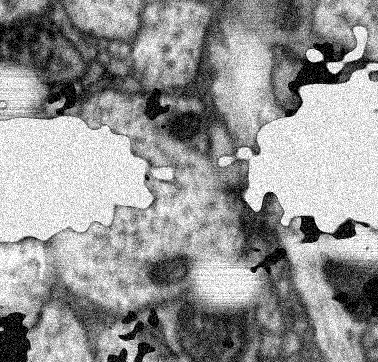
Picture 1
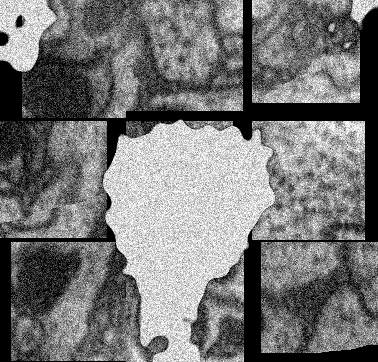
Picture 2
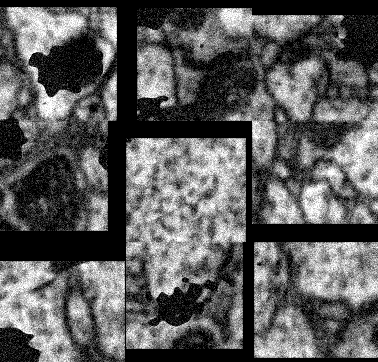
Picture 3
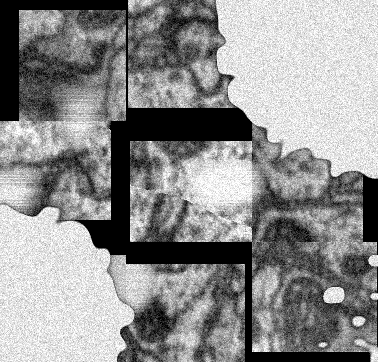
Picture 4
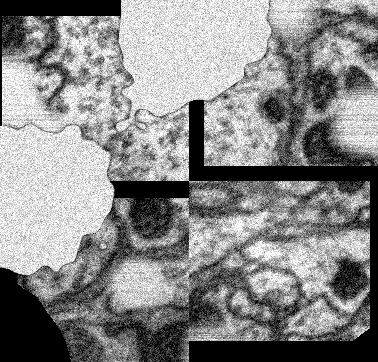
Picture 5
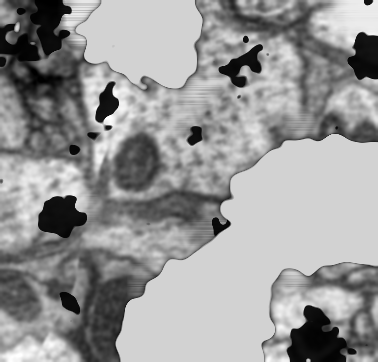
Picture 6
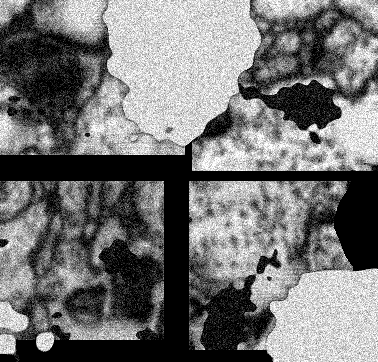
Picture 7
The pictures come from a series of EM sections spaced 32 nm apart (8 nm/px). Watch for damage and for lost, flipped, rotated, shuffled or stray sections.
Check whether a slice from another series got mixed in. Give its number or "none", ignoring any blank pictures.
none

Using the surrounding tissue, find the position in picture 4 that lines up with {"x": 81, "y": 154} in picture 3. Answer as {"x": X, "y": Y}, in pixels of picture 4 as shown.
{"x": 275, "y": 277}

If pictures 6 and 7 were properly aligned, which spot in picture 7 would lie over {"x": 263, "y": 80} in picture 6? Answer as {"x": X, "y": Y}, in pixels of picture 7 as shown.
{"x": 245, "y": 245}

